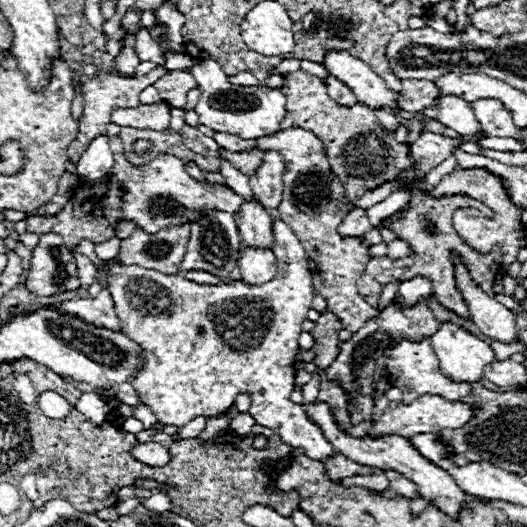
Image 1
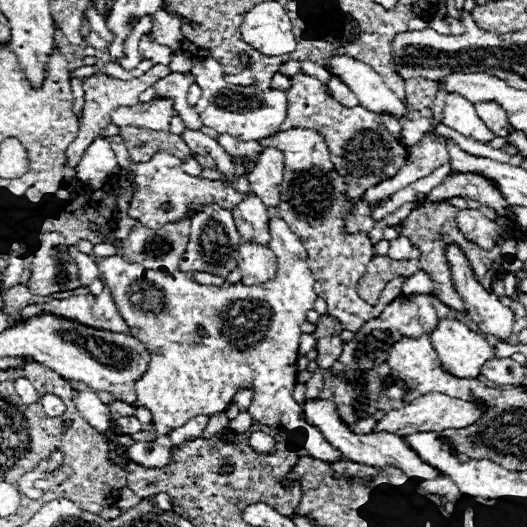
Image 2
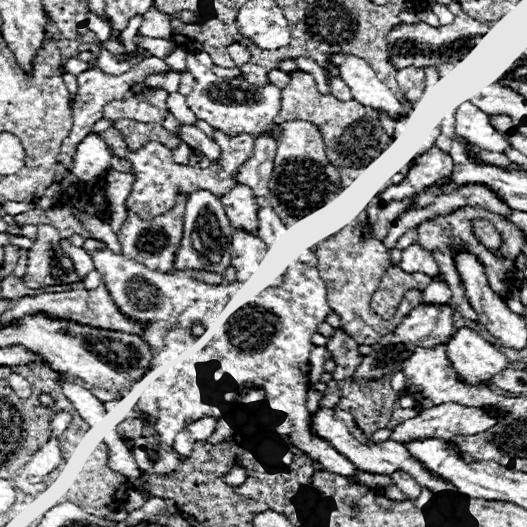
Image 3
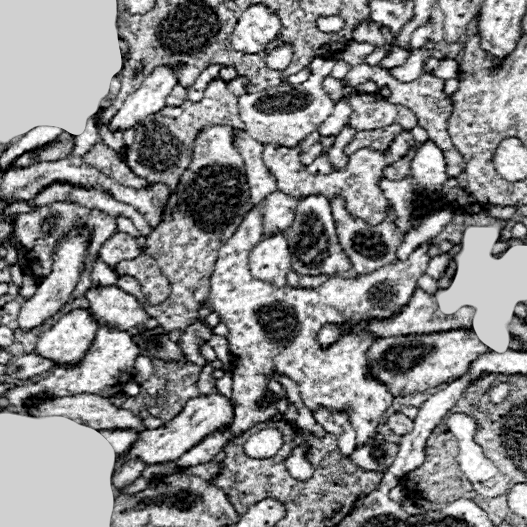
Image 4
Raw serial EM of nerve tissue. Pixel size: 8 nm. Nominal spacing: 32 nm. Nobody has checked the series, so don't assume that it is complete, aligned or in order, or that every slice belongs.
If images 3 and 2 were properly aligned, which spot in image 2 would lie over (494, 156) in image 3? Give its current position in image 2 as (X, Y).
(486, 149)

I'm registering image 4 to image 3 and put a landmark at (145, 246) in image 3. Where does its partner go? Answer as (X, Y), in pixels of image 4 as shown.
(376, 251)

